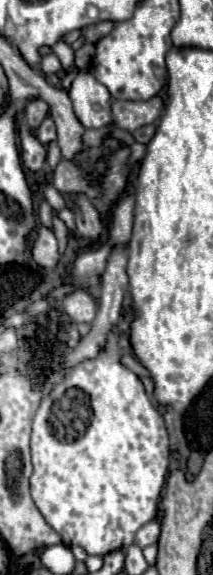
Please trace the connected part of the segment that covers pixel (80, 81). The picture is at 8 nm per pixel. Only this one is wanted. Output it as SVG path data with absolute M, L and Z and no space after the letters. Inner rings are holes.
M83 70L75 76L69 88L69 98L73 102L75 116L85 128L105 128L111 124L113 98L91 72Z

